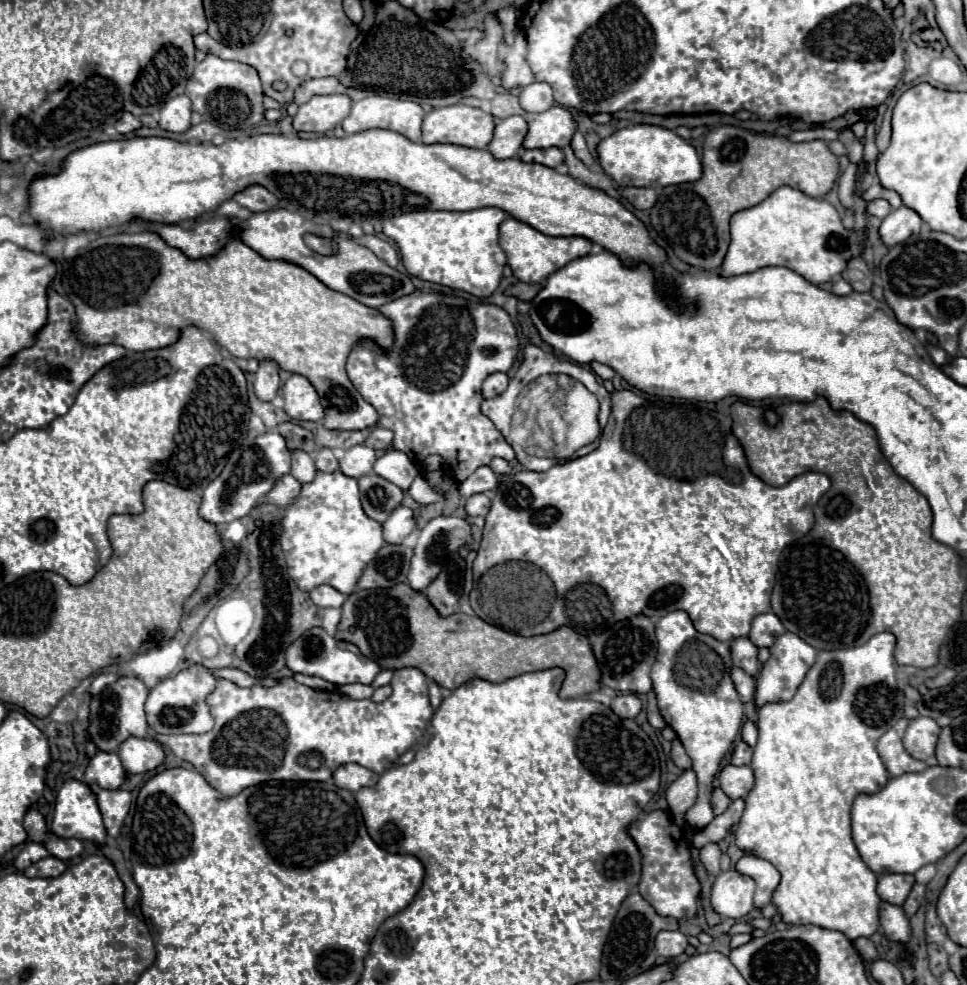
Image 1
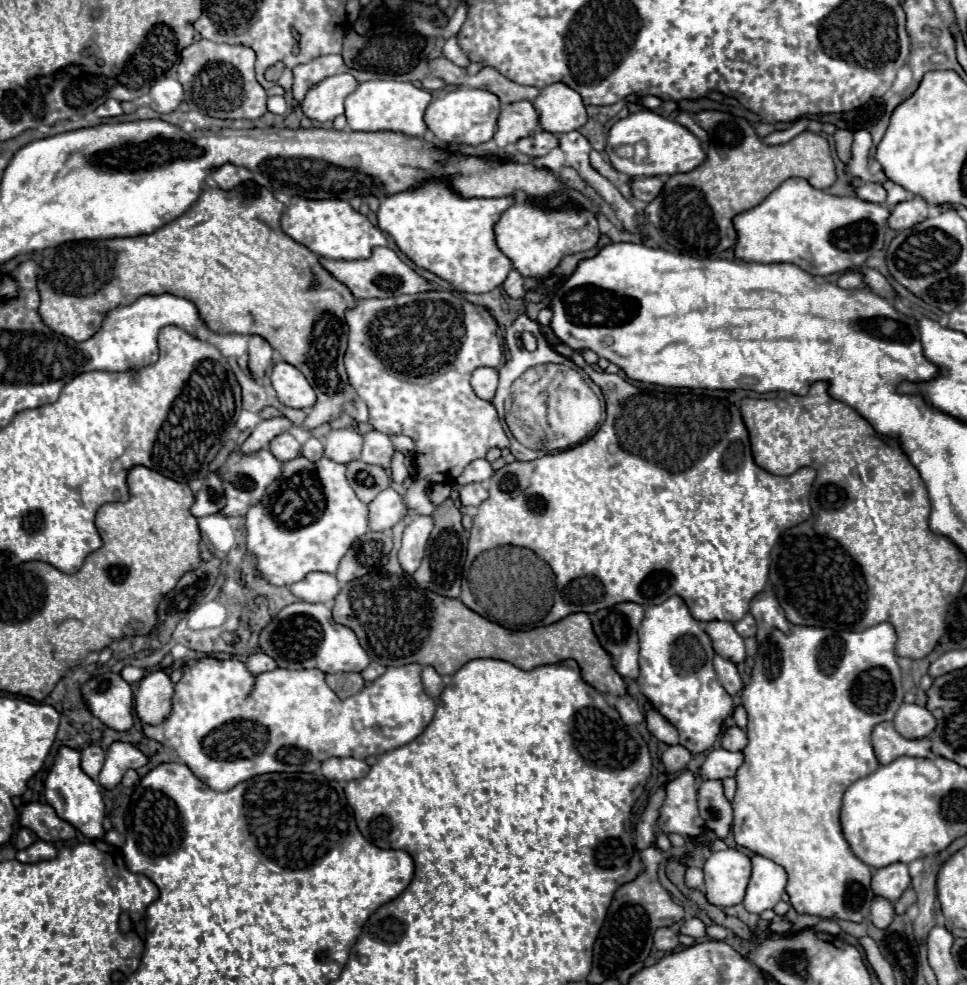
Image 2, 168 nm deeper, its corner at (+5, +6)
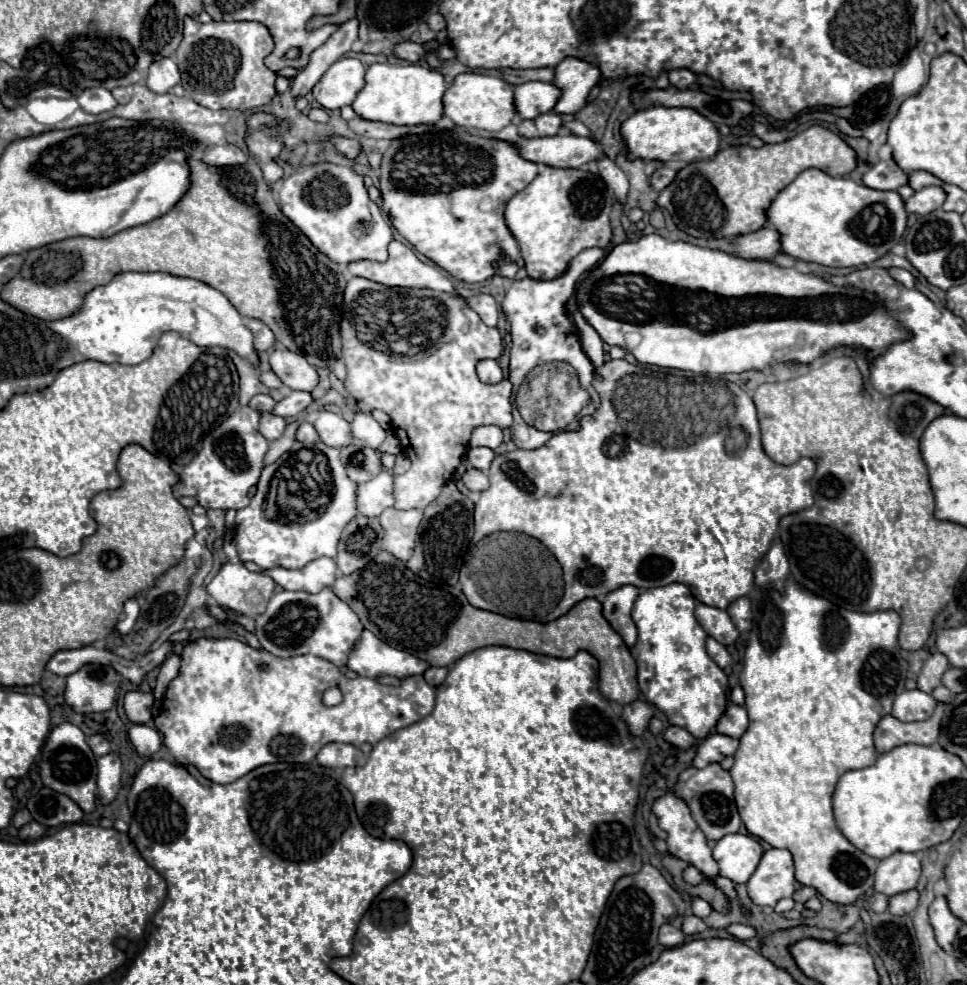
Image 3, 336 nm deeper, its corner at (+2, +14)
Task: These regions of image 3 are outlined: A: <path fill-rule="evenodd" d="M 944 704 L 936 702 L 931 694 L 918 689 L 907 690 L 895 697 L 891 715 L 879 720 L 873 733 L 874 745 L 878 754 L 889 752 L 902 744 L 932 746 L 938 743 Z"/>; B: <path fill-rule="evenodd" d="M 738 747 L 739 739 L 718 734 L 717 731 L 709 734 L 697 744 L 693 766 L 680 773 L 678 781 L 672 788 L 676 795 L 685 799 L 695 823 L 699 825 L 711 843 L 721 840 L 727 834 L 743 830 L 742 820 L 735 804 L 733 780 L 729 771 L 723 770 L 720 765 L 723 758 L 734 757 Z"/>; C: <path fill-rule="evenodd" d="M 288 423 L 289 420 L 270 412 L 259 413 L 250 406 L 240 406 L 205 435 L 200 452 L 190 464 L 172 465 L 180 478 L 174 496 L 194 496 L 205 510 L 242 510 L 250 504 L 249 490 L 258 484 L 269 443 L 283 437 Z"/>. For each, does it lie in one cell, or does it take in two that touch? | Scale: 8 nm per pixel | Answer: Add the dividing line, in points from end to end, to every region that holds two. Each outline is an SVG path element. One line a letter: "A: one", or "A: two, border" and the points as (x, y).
A: two, border (937, 702), (932, 713), (926, 719), (905, 722), (891, 715)
B: two, border (719, 763), (709, 763), (705, 767), (692, 766)
C: two, border (261, 413), (258, 419), (258, 430), (270, 442)

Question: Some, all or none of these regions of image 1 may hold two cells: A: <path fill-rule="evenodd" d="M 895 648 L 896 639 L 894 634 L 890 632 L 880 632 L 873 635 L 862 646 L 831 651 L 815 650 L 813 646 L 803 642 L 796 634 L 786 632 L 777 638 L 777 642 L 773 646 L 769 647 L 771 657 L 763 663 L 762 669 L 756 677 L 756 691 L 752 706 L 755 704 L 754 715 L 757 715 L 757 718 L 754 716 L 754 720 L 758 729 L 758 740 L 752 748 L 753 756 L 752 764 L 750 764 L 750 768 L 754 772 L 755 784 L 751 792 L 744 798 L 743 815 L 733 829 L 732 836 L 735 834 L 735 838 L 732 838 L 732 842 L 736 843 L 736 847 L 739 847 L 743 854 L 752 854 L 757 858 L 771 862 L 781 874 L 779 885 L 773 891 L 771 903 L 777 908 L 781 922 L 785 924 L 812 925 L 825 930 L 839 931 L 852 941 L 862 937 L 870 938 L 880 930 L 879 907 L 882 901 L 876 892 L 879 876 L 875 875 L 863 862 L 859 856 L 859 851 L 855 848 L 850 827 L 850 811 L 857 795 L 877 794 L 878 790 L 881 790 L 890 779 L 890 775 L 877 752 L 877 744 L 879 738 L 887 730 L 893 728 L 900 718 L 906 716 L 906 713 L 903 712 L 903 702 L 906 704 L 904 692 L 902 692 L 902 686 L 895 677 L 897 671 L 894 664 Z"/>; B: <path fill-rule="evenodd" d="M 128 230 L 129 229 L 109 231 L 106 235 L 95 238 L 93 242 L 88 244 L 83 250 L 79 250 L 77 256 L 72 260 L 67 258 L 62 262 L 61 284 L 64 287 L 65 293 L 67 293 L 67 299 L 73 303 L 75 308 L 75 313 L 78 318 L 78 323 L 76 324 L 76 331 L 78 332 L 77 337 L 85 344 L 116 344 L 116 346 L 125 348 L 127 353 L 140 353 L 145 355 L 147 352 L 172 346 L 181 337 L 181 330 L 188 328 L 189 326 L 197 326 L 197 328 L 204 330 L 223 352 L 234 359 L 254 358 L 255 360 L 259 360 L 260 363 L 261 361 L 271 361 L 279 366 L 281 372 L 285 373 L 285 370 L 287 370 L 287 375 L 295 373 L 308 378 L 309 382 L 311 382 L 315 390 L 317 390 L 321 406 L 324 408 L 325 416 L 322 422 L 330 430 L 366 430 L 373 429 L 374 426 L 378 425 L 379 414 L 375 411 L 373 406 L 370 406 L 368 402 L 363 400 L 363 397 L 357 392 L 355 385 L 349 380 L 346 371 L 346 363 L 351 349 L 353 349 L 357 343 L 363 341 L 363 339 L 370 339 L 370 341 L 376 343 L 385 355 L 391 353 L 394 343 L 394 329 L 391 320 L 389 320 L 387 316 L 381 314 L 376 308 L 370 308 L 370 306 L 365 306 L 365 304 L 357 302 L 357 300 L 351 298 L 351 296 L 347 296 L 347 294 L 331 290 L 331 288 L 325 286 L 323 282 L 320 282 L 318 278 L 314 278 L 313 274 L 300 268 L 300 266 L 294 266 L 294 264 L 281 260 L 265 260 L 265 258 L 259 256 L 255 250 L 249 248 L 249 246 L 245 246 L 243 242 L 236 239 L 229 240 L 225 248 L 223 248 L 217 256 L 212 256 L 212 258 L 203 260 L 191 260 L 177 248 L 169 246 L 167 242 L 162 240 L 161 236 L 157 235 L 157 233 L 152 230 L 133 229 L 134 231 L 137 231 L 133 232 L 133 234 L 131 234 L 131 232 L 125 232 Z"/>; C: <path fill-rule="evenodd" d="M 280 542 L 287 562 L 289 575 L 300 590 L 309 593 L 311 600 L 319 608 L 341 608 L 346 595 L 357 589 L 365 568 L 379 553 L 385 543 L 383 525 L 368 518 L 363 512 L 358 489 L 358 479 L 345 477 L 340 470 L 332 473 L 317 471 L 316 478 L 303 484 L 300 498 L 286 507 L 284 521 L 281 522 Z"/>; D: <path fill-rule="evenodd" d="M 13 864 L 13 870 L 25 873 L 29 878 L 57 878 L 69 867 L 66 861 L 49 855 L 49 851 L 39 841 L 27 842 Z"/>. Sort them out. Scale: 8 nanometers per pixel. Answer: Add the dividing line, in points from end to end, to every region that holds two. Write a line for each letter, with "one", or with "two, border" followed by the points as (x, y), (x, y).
A: two, border (818, 651), (815, 661), (789, 699), (765, 704), (755, 712)
B: one
C: two, border (309, 593), (317, 585), (327, 583), (345, 595)
D: two, border (48, 855), (32, 863), (25, 872)

